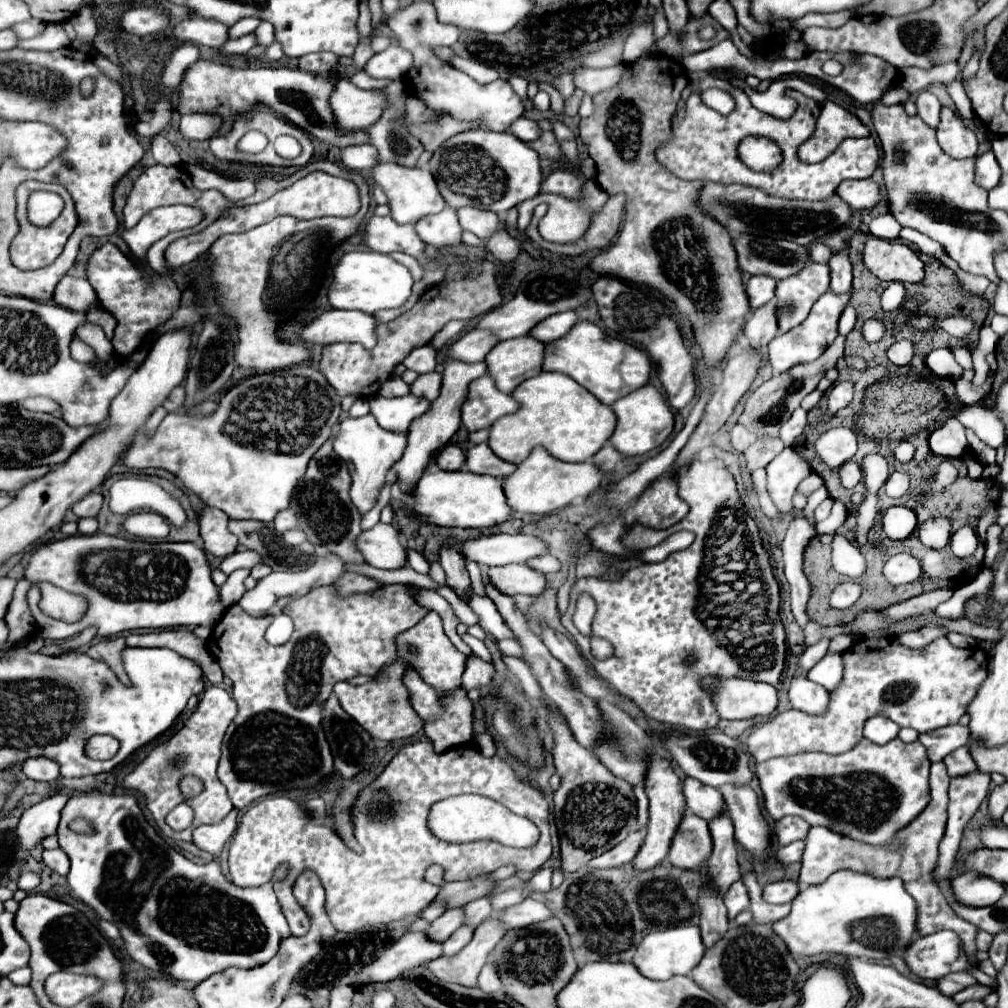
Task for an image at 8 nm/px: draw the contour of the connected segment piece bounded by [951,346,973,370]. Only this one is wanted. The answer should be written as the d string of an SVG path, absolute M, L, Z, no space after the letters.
M959 346L959 348L953 348L951 350L953 356L957 358L957 362L965 368L965 370L973 370L973 362L971 362L971 354L965 350L965 346Z

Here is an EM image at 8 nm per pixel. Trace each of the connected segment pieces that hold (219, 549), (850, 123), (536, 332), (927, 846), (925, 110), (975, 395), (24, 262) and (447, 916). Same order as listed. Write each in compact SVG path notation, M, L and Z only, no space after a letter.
M205 506L201 510L199 528L201 528L205 552L219 556L219 558L225 558L225 556L235 552L237 536L227 530L227 522L229 522L229 516L219 508Z
M826 100L821 104L821 113L813 136L799 146L797 154L803 162L817 163L834 152L845 138L869 135L870 130L861 124L857 116L835 102Z
M569 310L569 312L561 312L561 314L555 314L555 316L549 316L547 320L539 322L537 328L533 328L531 336L541 340L541 342L553 342L561 336L565 336L569 332L571 326L575 326L579 322L579 316L577 312Z
M943 762L931 764L931 776L929 776L929 786L931 786L931 802L929 806L905 828L897 834L897 844L895 846L865 846L861 842L853 842L851 838L845 838L833 830L827 830L823 826L811 828L807 838L805 838L805 852L803 852L803 868L799 882L801 884L821 884L825 882L831 872L837 872L839 868L849 868L849 870L861 870L865 874L875 874L877 878L893 878L899 876L905 882L905 890L917 900L919 906L919 918L917 918L917 932L921 936L939 932L943 928L953 930L965 944L967 956L975 954L975 936L979 932L977 926L965 922L957 914L953 914L951 906L945 902L945 896L941 894L939 886L935 886L935 880L931 876L935 862L937 862L937 846L939 840L945 834L945 822L947 822L947 788L949 788L949 774Z
M919 92L917 100L917 114L929 124L929 126L935 126L937 128L937 122L939 122L939 100L931 94L931 92Z
M959 378L959 380L955 380L955 388L957 388L957 398L959 398L961 404L973 404L973 402L977 402L977 400L985 394L985 390L991 388L991 386L989 386L989 382L985 380L985 384L983 384L981 388L973 388L971 382L965 382L963 378Z
M28 180L21 183L21 186L17 188L17 220L19 220L21 230L19 230L19 234L13 238L9 252L11 252L11 262L13 262L17 268L21 268L21 270L37 270L37 268L49 266L49 264L54 262L62 253L67 238L71 236L71 232L73 232L75 226L77 226L75 204L73 204L73 200L71 200L71 196L67 190L58 184L53 184L49 189L46 187L47 190L59 194L64 199L63 212L61 212L61 216L57 218L57 222L53 222L51 226L45 227L37 227L29 224L29 220L27 220L27 198L29 198L32 192L42 190L42 186L45 186L45 182Z
M451 908L431 924L427 934L429 934L429 938L433 936L433 938L441 938L441 942L445 942L461 924L465 924L465 910L463 908Z

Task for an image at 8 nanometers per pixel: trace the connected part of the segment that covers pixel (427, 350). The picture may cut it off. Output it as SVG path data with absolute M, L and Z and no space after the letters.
M427 344L427 346L421 346L421 348L415 348L403 362L405 368L409 370L415 370L417 374L427 374L427 372L433 372L435 366L437 366L437 350Z

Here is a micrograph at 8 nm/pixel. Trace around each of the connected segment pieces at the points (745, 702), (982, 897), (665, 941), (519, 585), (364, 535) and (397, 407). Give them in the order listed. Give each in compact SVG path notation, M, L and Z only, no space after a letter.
M703 678L701 684L705 686L705 690L709 690L719 716L725 720L745 720L753 716L769 716L777 708L777 690L775 686L765 684L765 682L753 682L753 680L743 680L743 678L727 678L723 682L717 678Z
M977 872L953 878L951 886L957 900L967 906L991 906L997 900L1001 900L1001 896L1007 892L1003 884L999 884L989 876L981 876Z
M679 926L679 928L669 928L663 932L647 934L641 946L637 948L633 964L639 966L641 974L645 974L651 980L669 980L671 976L689 974L701 962L703 954L705 954L705 946L701 940L699 926Z
M509 564L509 566L495 566L489 568L489 580L509 596L527 594L539 596L547 588L547 580L541 572L529 568L527 564Z
M377 522L373 528L361 532L355 540L355 548L363 554L365 562L375 568L397 570L407 564L405 544L391 524Z
M407 394L401 398L383 398L383 396L373 396L369 398L371 404L371 414L377 418L379 426L387 430L407 430L409 424L423 416L431 402L425 398L419 398L415 394Z

